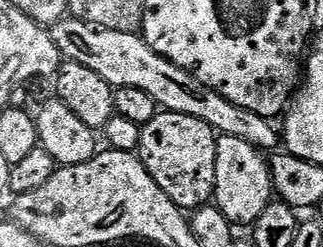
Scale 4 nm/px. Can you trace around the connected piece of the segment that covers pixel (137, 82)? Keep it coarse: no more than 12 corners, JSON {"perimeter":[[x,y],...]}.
{"perimeter":[[73,16],[49,31],[63,59],[219,135],[279,149],[271,119],[232,104],[145,42]]}

